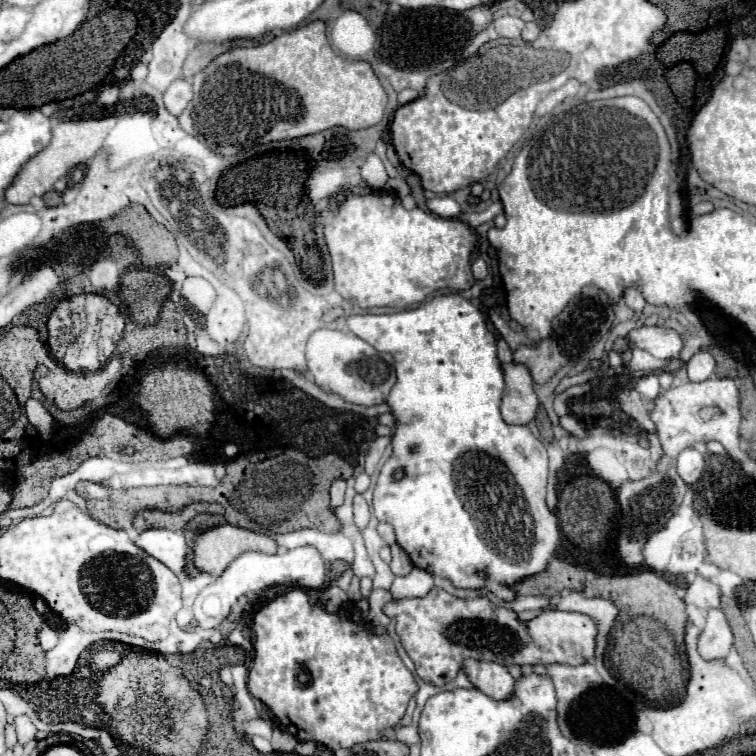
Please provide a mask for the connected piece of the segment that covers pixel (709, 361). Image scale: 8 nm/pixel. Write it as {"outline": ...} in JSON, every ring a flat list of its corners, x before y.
{"outline":[[698,350,690,360,688,360,688,378,692,382,702,382,710,376,714,376,716,370,716,360,708,350]]}

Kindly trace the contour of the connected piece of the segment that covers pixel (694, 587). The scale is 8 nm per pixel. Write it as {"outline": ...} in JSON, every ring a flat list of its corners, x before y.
{"outline":[[696,578,684,596,686,602,696,604,698,608,718,608,720,606,720,588,706,578]]}

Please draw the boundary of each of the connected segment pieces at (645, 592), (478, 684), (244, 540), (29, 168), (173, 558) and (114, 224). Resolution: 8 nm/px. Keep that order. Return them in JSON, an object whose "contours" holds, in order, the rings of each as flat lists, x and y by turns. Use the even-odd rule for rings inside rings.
{"contours":[[[642,570,636,574,626,574,626,576,596,576,592,582,586,584,584,596,592,598,610,598,618,610,618,622,628,622,634,616,652,616,658,618,676,638,676,642,682,646,684,644,684,628,686,628,686,606,682,602,682,598,676,594,676,586,670,584,666,578,654,574,652,570]],[[468,658,468,660,464,660,462,670,466,672,466,676,474,684,474,688,484,692,486,696,490,696,494,700,504,700,504,698,512,696,514,678,506,670,506,666,502,666,498,662]],[[224,524,196,538,194,566,212,576,220,576,234,558,248,550,276,554,276,540,260,532]],[[116,116,106,118,86,118,86,120,68,120,58,122,52,130,50,144,40,150,36,156,32,156,16,174,12,184,6,188,6,202,8,204,28,204,32,196,42,196,54,188,54,182,62,176,66,176,74,166,88,162,96,150,102,146,102,140,108,136,110,128,114,126]],[[146,530,144,534,134,536,134,544,146,550,150,556,166,564,172,572,184,574,186,556,188,556,188,542,184,532,172,530]],[[128,206,128,208,124,208,120,214,104,220,102,222,102,230,104,230,106,236,112,236,112,234,126,236,134,244,134,248,138,250,138,256,140,256,142,264,148,266,148,268,154,268,154,266,174,266,176,260,178,260,178,248,176,248,174,236,162,224,158,224,146,212,144,206]]]}

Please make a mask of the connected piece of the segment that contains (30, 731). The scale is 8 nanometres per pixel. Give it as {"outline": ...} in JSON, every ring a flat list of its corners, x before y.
{"outline":[[18,716,14,720,16,734,19,743,23,746,25,743,36,736,36,728,30,722,28,716]]}

